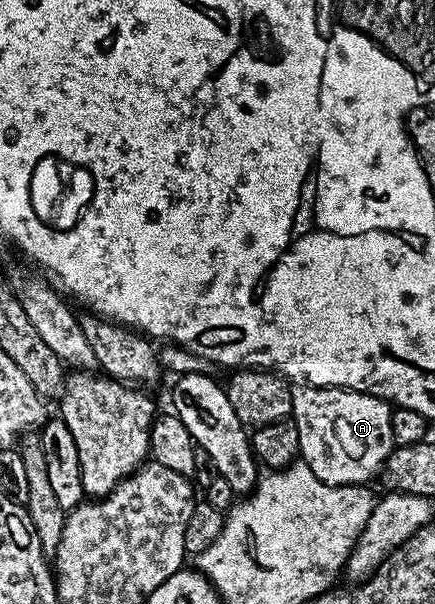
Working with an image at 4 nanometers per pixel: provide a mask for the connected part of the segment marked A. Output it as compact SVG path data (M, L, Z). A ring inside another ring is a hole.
M294 386L291 421L299 429L300 462L306 463L311 473L315 473L315 477L327 485L356 487L368 484L368 479L376 480L395 448L391 431L393 413L394 408L384 399L362 391L348 391L346 387Z

